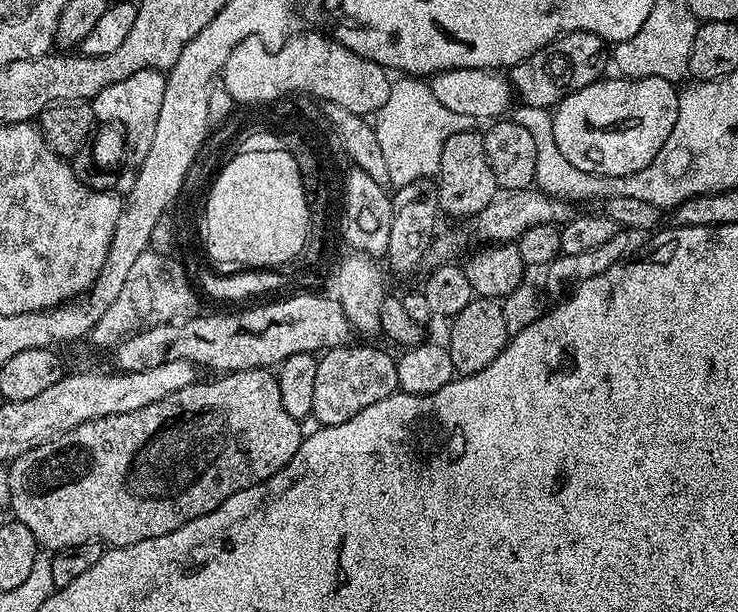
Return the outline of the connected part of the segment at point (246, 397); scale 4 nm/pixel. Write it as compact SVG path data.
M251 368L241 372L229 372L219 378L212 378L209 384L197 382L154 402L150 406L142 406L142 410L130 410L130 414L114 414L106 418L98 418L54 438L54 442L46 442L42 446L34 446L26 450L18 459L8 464L10 474L10 511L15 519L20 521L30 534L34 534L37 545L44 550L57 550L76 547L82 543L100 541L105 546L121 548L130 546L134 542L146 542L146 538L162 538L162 534L170 534L186 522L194 518L202 518L210 514L210 510L218 510L230 494L238 494L238 490L246 490L258 482L266 482L294 454L298 454L298 446L302 439L300 422L290 418L288 411L282 406L282 394L278 394L278 382L275 375L267 368Z

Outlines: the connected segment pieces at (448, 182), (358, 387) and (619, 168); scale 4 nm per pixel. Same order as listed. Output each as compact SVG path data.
M467 128L446 138L446 146L442 146L438 191L440 212L444 214L449 212L452 216L475 218L479 212L486 210L486 206L490 206L492 200L497 199L498 189L494 170L486 158L484 137L479 131L476 133L476 130Z
M355 344L329 348L317 359L318 374L314 377L312 416L318 418L322 426L350 422L354 414L366 410L366 406L374 406L374 402L382 402L382 398L399 389L397 357L380 348L371 348L368 344Z
M638 77L636 79L615 78L595 80L590 86L582 86L574 94L560 101L552 112L554 122L554 142L562 154L578 170L586 170L599 176L629 176L642 166L650 166L662 150L662 146L670 138L670 130L674 130L674 122L678 118L677 85L666 78Z

